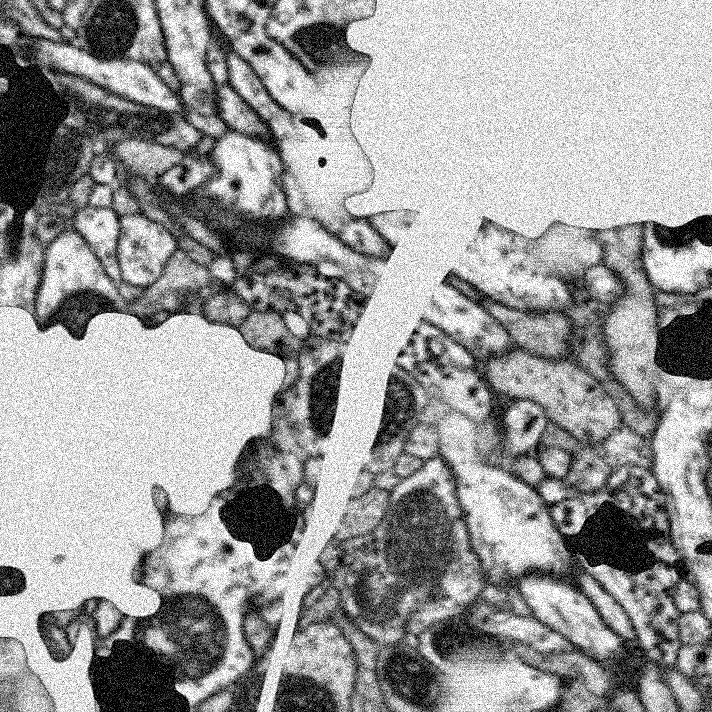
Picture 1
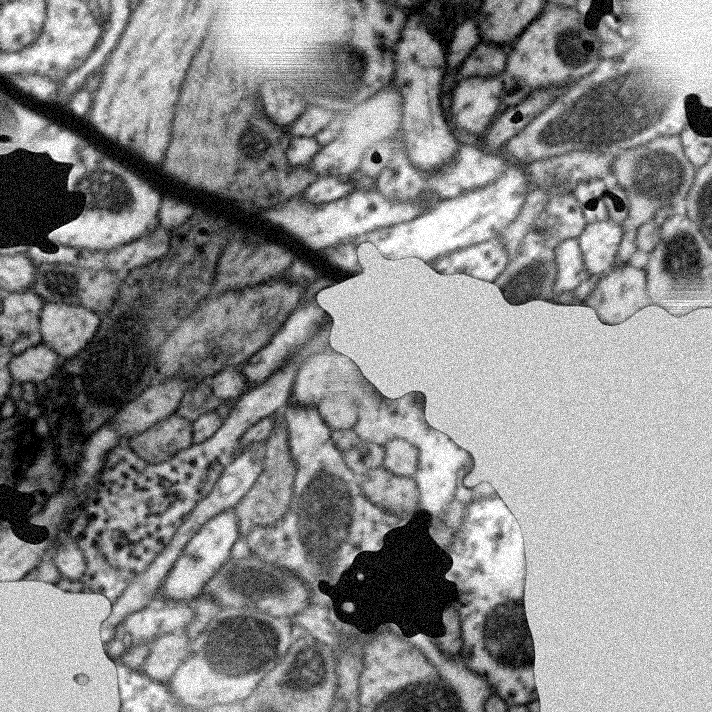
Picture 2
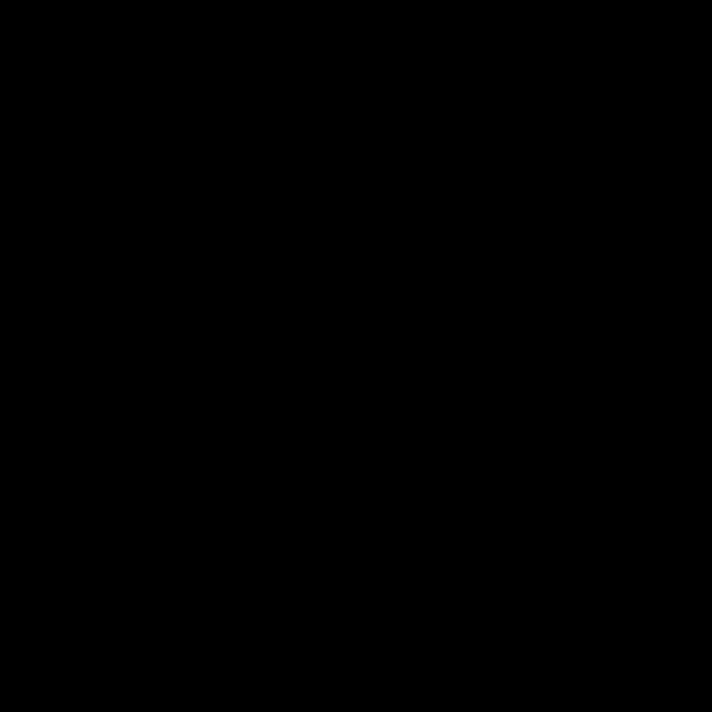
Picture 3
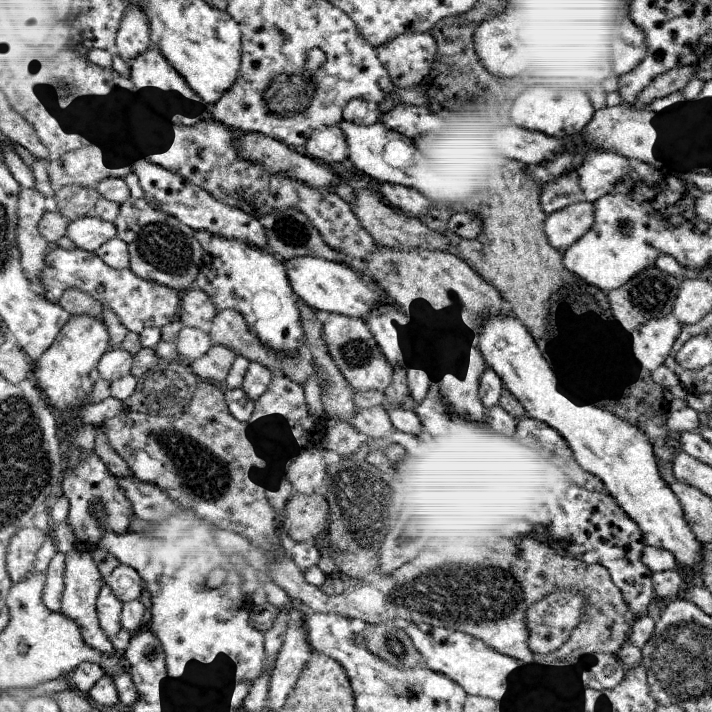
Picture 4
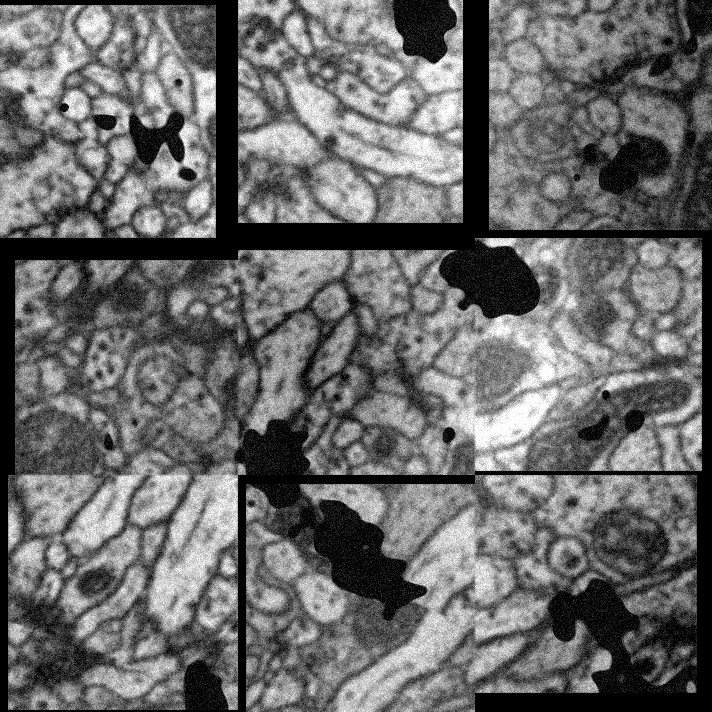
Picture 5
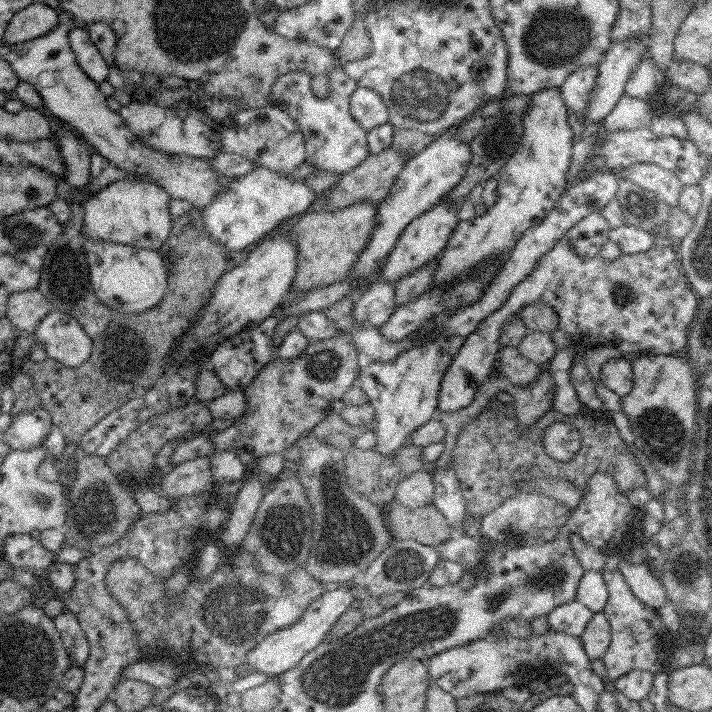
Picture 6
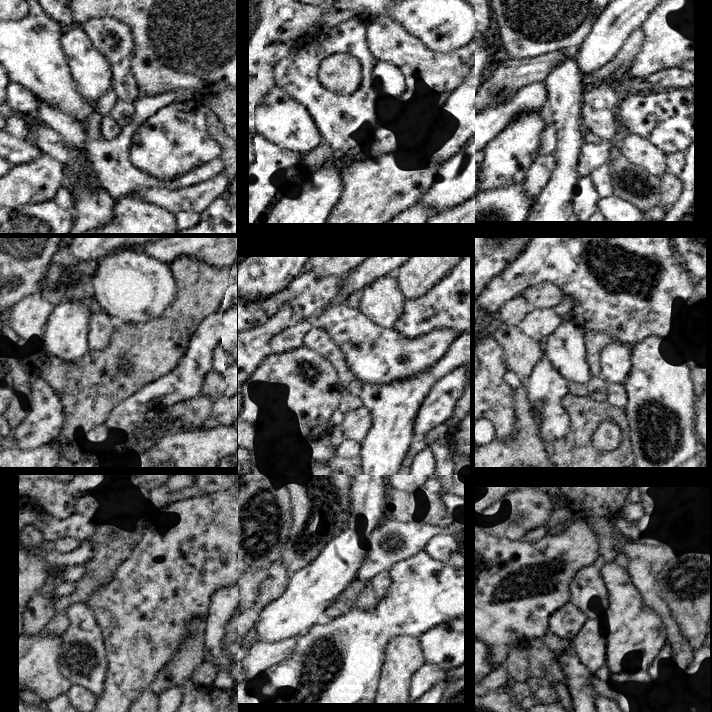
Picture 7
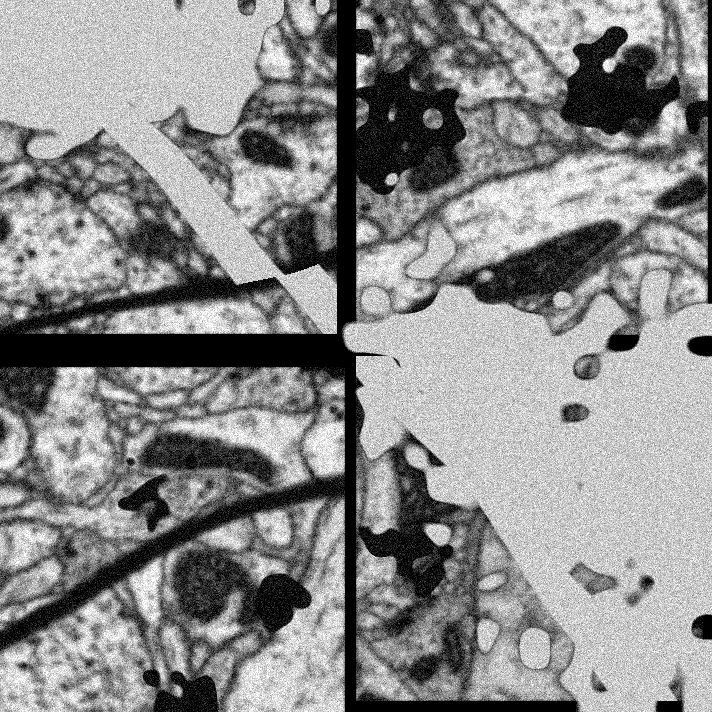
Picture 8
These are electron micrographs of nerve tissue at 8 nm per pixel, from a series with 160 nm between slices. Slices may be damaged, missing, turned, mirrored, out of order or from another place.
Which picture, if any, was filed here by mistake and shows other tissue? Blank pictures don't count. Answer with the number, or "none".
8

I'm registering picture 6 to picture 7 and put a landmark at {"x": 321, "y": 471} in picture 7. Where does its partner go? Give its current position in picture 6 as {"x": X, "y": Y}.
{"x": 326, "y": 465}

